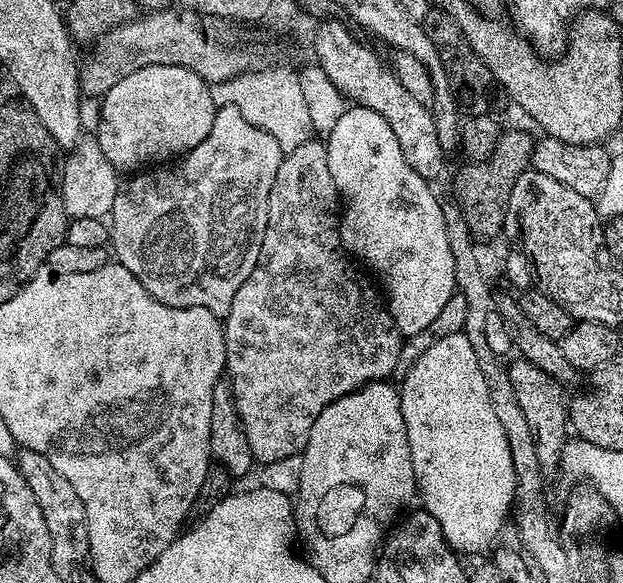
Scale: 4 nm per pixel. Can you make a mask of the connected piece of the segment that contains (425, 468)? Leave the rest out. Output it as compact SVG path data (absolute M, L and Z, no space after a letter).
M464 332L432 342L401 379L404 426L421 507L440 522L455 552L489 553L502 523L511 519L517 478L508 438L492 410L488 385Z

